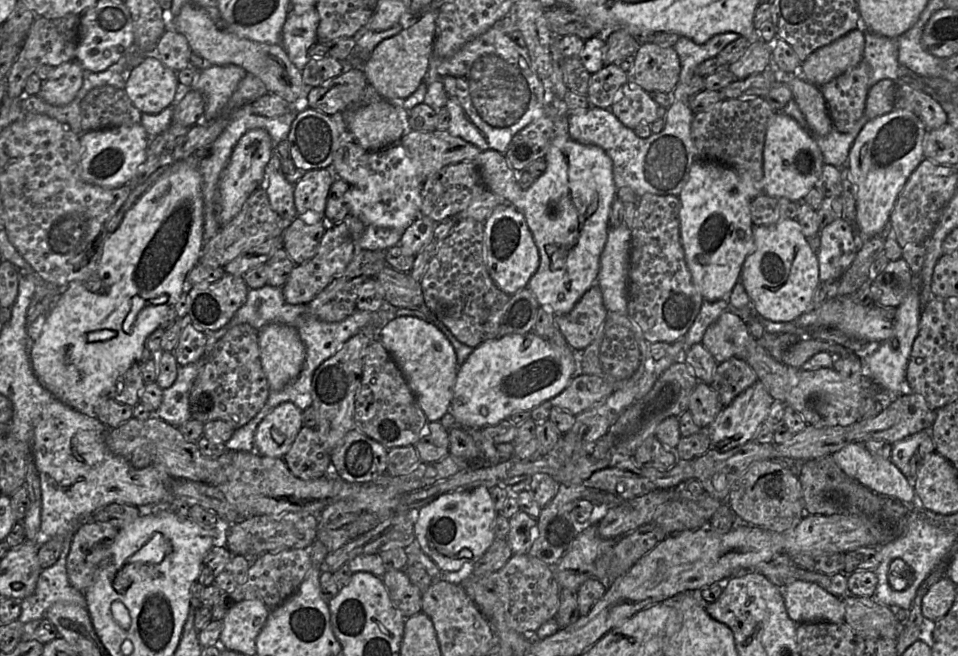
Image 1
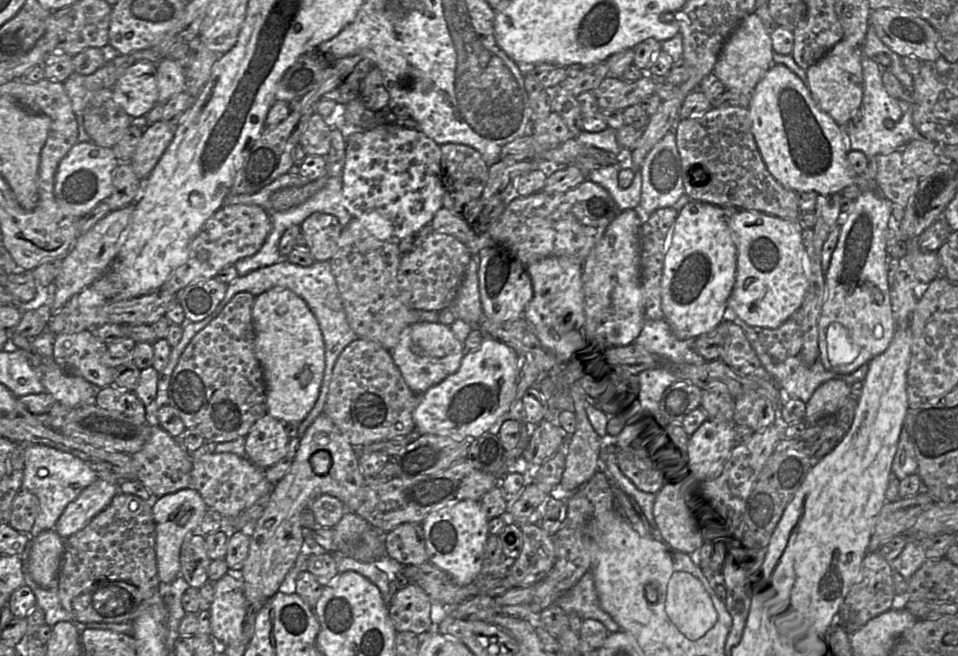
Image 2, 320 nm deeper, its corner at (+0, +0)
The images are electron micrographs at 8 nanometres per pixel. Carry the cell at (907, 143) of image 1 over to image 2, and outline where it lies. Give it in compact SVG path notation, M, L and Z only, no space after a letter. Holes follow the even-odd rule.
M864 191L855 200L825 272L826 296L818 320L818 345L824 367L838 374L849 374L868 364L889 347L896 331L886 252L891 204L873 191Z

